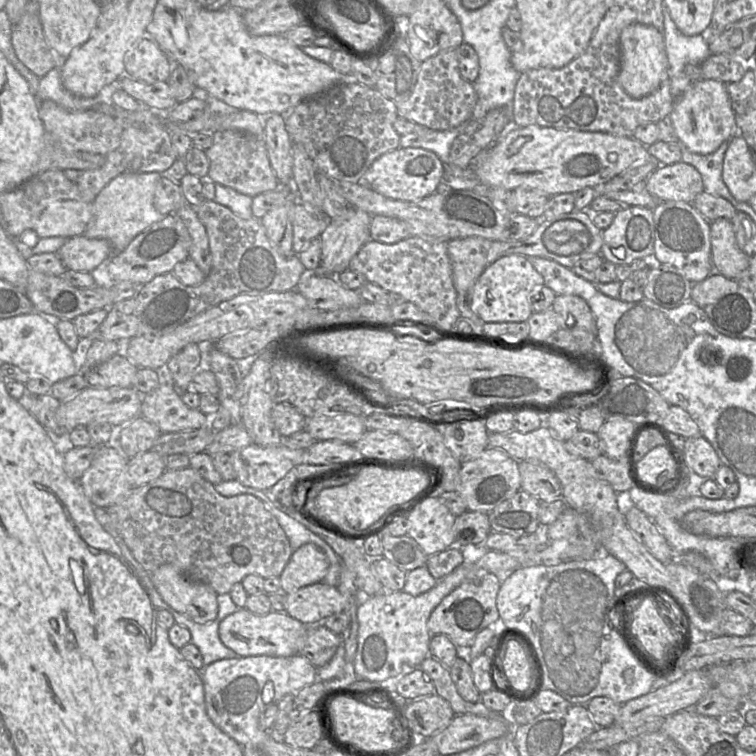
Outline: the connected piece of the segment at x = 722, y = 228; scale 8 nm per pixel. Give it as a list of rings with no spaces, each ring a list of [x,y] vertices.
[[[726,218],[712,221],[710,235],[714,271],[734,279],[748,267],[749,260],[737,245],[731,221]]]

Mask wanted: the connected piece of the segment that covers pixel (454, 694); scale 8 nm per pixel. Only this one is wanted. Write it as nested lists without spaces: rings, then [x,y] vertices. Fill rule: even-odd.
[[[429,655],[419,668],[432,680],[435,693],[450,704],[455,715],[473,714],[487,717],[501,714],[488,709],[481,701],[471,703],[463,699],[452,680],[450,670],[436,658]]]

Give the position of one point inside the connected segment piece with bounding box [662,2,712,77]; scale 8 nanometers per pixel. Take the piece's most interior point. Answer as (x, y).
(681, 50)

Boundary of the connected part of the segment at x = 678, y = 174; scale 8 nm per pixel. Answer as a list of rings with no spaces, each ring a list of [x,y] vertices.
[[[683,161],[660,165],[647,177],[646,188],[658,201],[687,203],[692,203],[704,191],[698,170]]]

